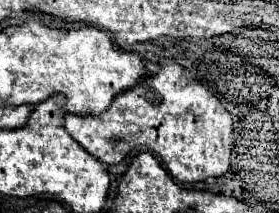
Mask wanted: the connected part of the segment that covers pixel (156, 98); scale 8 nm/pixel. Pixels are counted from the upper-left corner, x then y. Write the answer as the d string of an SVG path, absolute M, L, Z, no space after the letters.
M163 60L159 70L139 82L133 90L115 96L113 104L103 112L103 116L65 116L65 130L71 138L75 138L89 154L105 164L119 164L129 154L139 150L149 150L155 154L173 178L181 184L197 184L211 176L223 176L231 164L231 136L233 136L233 122L229 112L221 106L221 102L201 86L185 68L181 68L175 60Z

